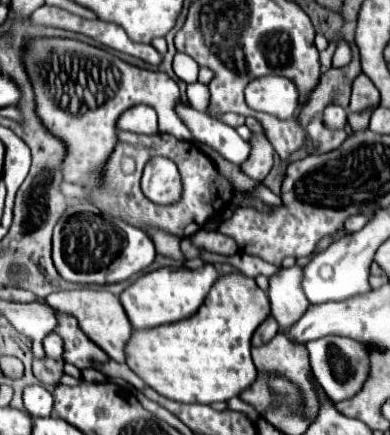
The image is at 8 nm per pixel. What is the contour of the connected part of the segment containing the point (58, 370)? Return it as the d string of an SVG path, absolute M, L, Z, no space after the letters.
M49 357L45 359L35 359L33 361L33 375L43 383L43 385L57 385L61 375L63 375L63 363L53 361Z

